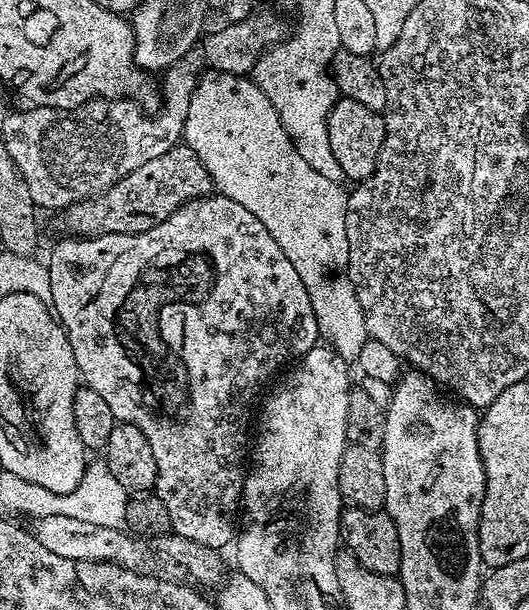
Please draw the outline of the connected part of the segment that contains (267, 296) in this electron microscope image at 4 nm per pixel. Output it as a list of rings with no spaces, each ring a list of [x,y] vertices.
[[[218,193],[181,205],[181,209],[165,217],[161,225],[153,225],[153,229],[145,233],[102,235],[92,239],[63,237],[52,249],[51,260],[46,260],[45,266],[51,286],[49,303],[63,332],[69,337],[82,382],[108,403],[118,422],[137,425],[141,433],[145,433],[149,445],[153,445],[153,457],[157,460],[153,491],[161,497],[161,501],[165,501],[165,509],[169,509],[171,531],[181,537],[189,537],[189,541],[197,541],[197,545],[226,548],[226,543],[228,546],[237,535],[237,516],[241,511],[245,478],[243,462],[249,459],[247,426],[251,423],[251,410],[257,407],[259,390],[270,375],[277,374],[287,362],[290,364],[306,355],[320,342],[317,317],[313,313],[309,293],[305,293],[305,285],[301,285],[301,277],[297,277],[297,269],[293,269],[289,257],[281,253],[281,245],[269,237],[269,229],[265,229],[265,225],[261,225],[261,221],[257,221],[245,205],[237,205],[237,201]]]

